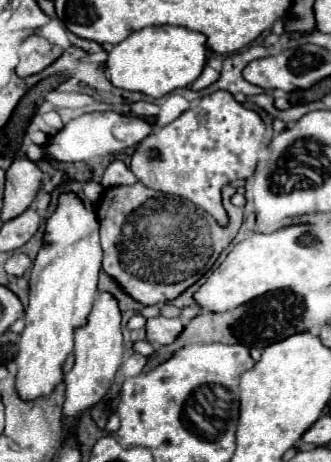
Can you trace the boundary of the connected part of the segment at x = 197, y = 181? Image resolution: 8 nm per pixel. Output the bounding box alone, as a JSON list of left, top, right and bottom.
[130,91,264,225]

